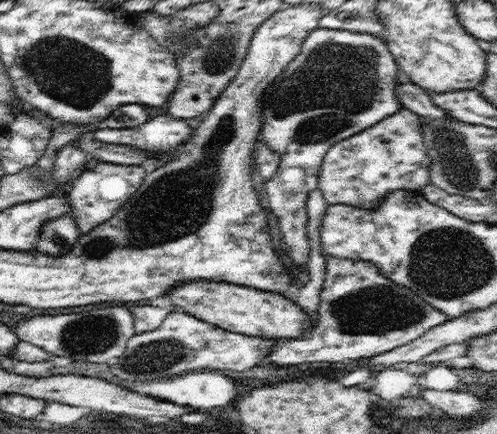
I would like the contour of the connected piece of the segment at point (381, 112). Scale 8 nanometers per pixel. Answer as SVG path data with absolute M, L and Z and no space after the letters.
M317 28L304 40L301 53L266 90L260 140L269 146L269 149L277 152L280 163L275 175L267 181L265 192L269 200L269 210L277 216L283 242L288 248L287 254L295 264L306 265L310 257L306 204L311 191L318 188L325 154L340 140L375 126L380 120L395 114L402 106L396 95L397 86L397 63L382 37L347 30Z

